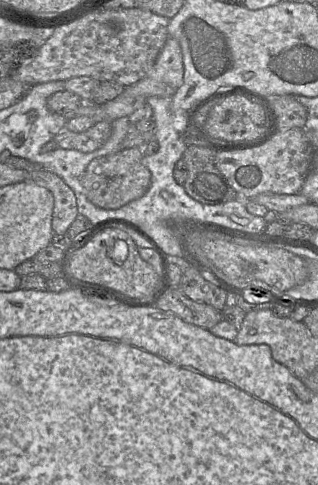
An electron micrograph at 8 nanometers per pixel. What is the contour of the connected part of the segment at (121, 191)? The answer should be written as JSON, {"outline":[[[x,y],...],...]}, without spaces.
{"outline":[[[130,148],[92,160],[81,177],[87,199],[99,208],[112,210],[142,197],[151,184],[151,173],[143,164],[143,157],[141,148]]]}

